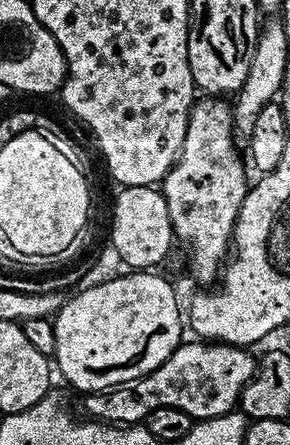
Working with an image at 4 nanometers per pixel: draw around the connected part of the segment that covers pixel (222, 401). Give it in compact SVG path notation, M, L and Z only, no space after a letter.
M192 338L189 344L180 343L158 370L150 370L150 374L107 392L87 393L83 397L88 411L85 413L91 419L121 426L143 425L147 416L159 408L182 410L196 422L218 418L239 405L246 382L256 373L257 361L248 352L251 351L235 344Z

